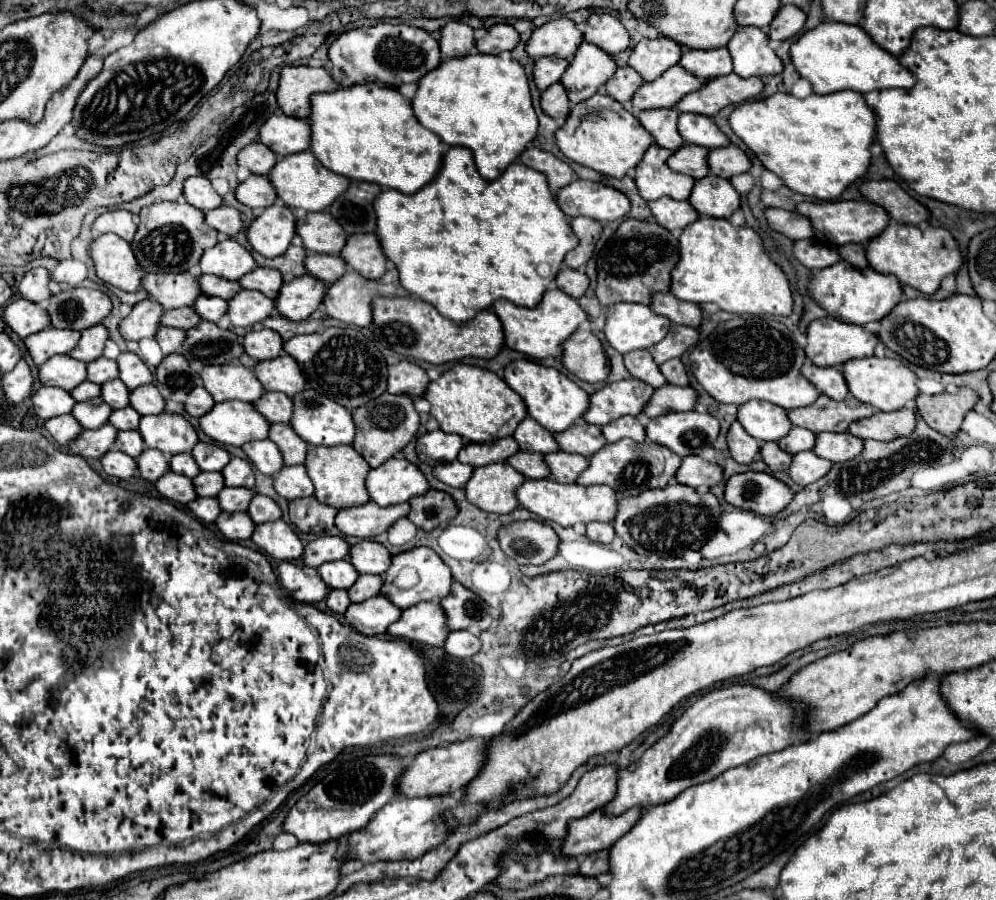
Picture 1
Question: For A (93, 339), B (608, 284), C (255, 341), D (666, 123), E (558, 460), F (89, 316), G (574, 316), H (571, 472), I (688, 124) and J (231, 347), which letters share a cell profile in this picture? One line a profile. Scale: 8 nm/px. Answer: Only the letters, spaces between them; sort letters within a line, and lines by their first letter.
A
B
C
D
E H
F
G
I
J

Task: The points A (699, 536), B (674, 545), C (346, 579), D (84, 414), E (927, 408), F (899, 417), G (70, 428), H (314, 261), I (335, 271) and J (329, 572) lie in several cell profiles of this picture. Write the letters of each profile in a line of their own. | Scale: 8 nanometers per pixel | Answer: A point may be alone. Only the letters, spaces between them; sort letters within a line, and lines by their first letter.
A B
C J
D
E
F
G
H I

